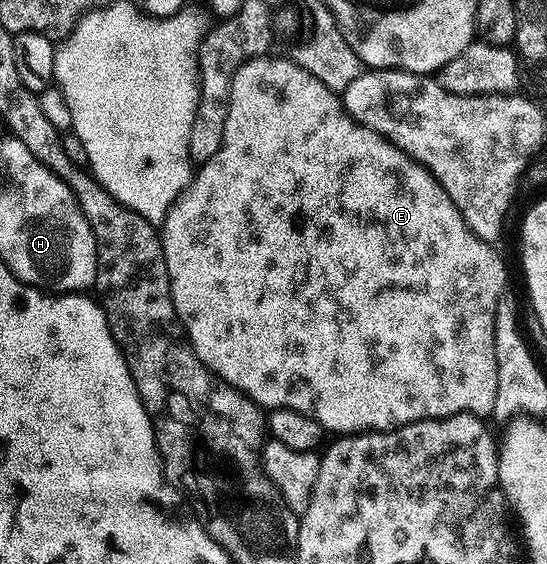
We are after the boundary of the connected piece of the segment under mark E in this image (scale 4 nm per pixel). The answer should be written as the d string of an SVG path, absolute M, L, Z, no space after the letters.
M275 54L258 55L248 59L232 75L232 88L228 94L228 112L226 113L226 133L222 133L222 145L218 145L218 153L210 157L210 161L199 164L195 168L188 188L172 202L172 208L162 220L160 244L166 257L166 269L170 277L170 293L174 301L174 309L178 313L184 333L192 345L192 351L210 370L220 379L225 379L234 389L238 389L248 398L260 404L264 409L285 407L294 409L298 413L306 413L314 417L324 426L325 432L335 433L337 436L354 435L366 431L393 431L396 427L417 423L423 419L445 419L451 415L479 415L491 416L494 409L494 397L498 397L498 361L496 360L496 346L494 345L494 321L496 320L496 306L501 295L505 294L508 283L508 271L504 268L504 259L496 255L497 248L490 243L483 243L466 225L462 213L450 201L446 189L442 189L440 182L429 173L418 161L414 161L402 149L395 147L389 139L384 139L374 129L362 125L349 115L344 109L341 96L331 91L314 73L306 73L302 65L298 65L295 58L275 59Z

